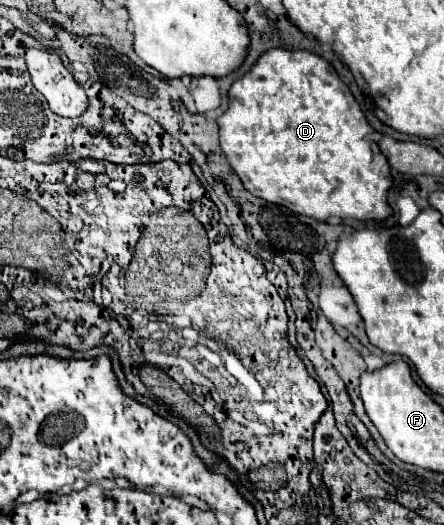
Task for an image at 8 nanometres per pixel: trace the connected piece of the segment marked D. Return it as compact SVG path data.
M271 48L261 54L253 68L229 88L229 108L217 118L217 124L229 166L253 196L315 220L327 220L329 216L385 220L391 214L387 204L387 190L391 186L389 164L371 140L373 128L347 84L319 54L285 48Z

